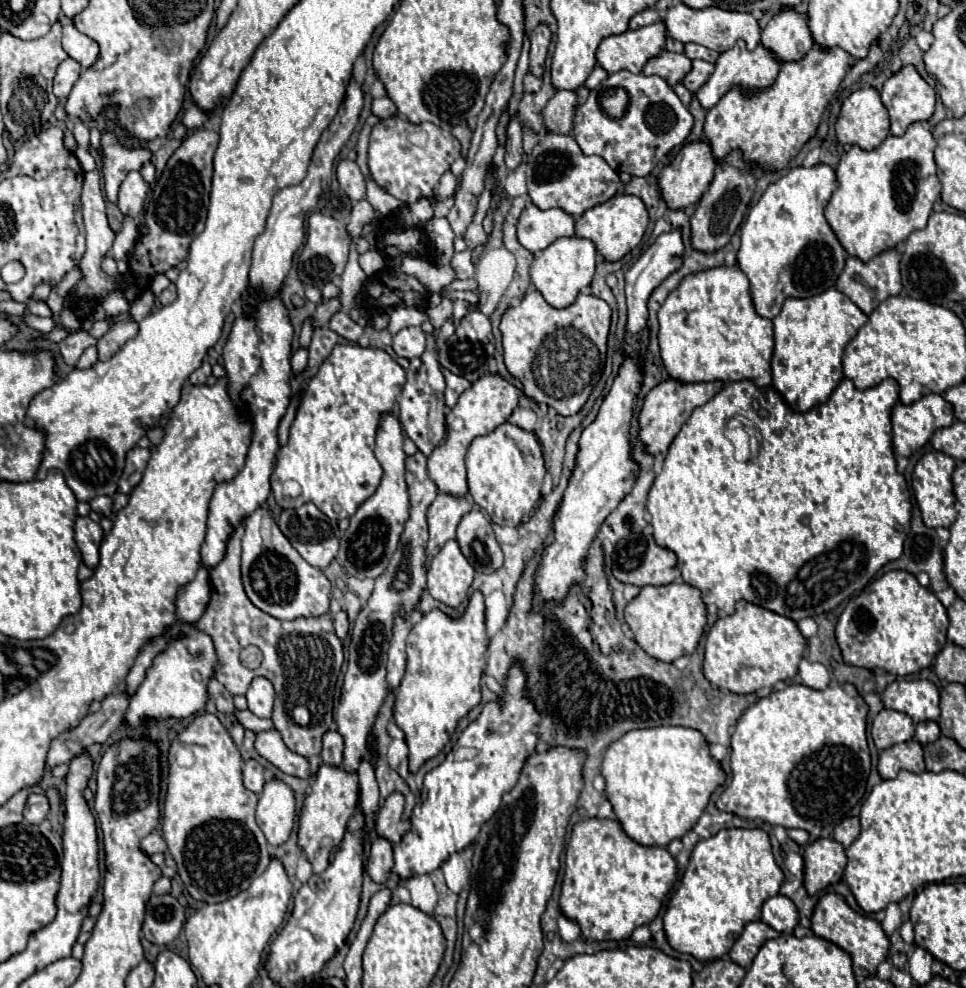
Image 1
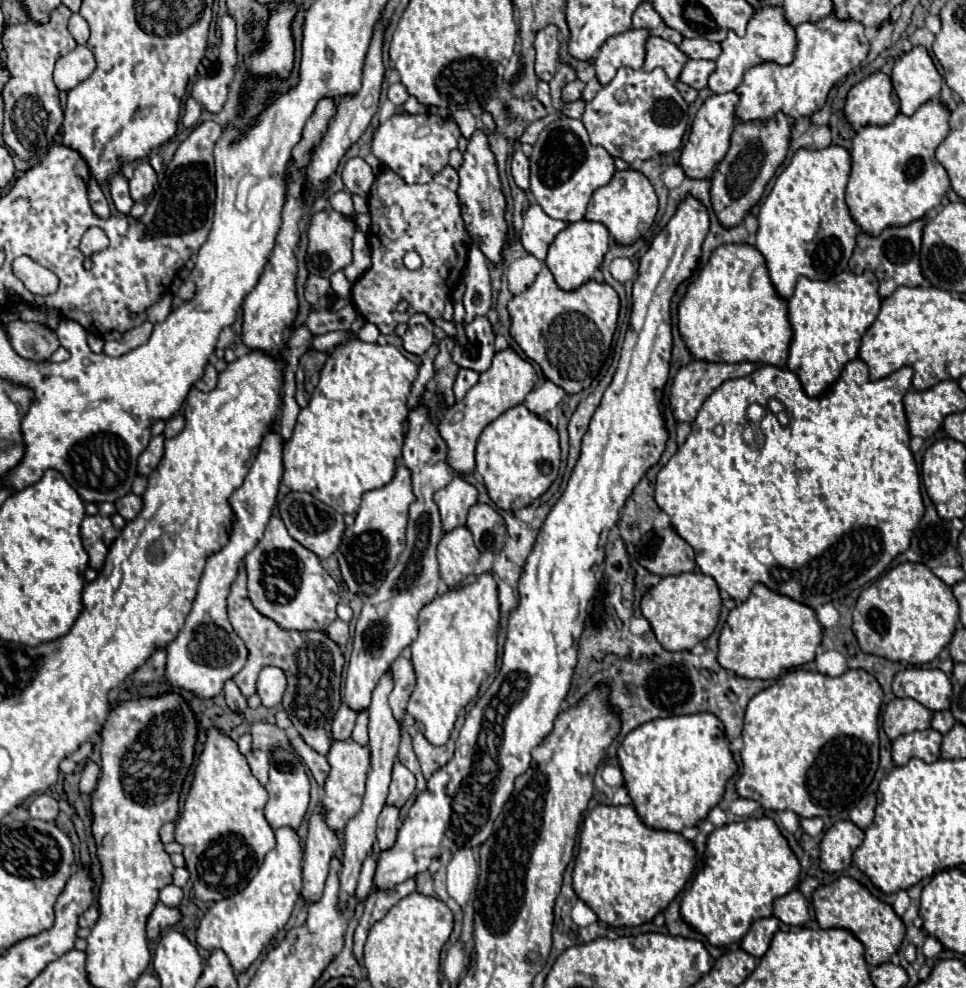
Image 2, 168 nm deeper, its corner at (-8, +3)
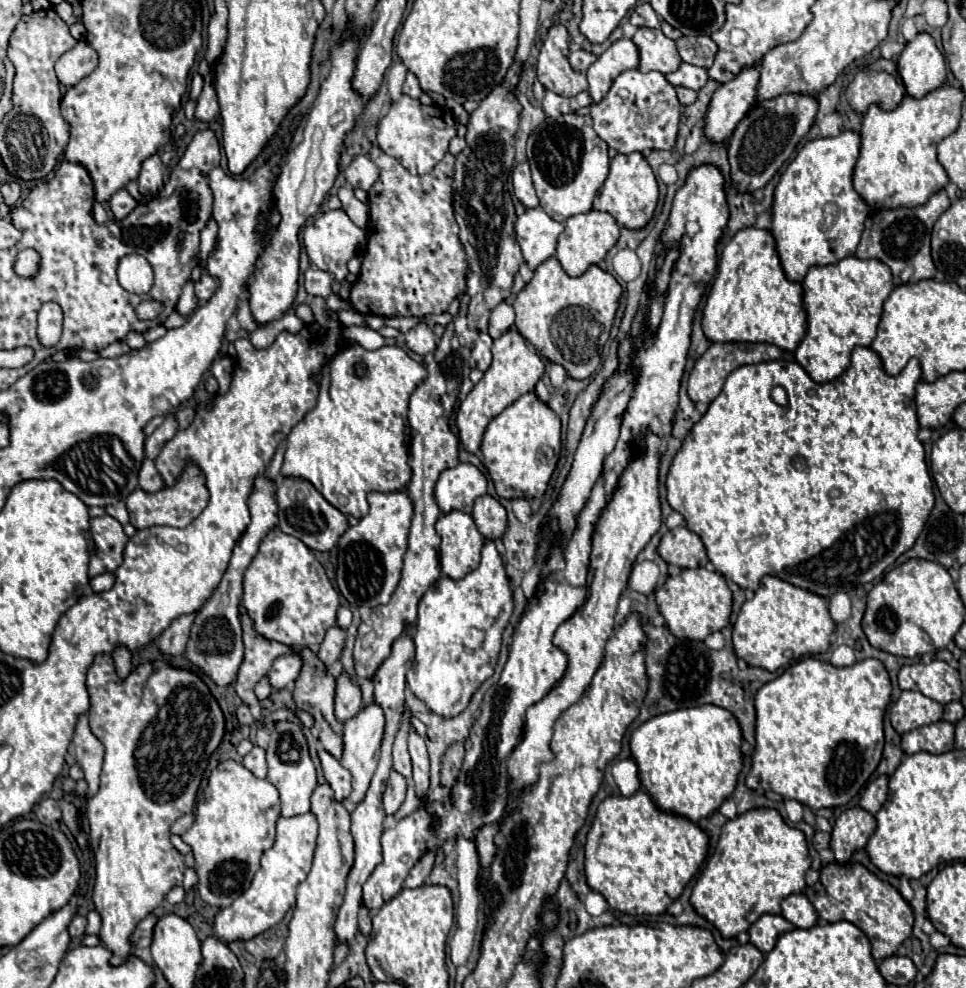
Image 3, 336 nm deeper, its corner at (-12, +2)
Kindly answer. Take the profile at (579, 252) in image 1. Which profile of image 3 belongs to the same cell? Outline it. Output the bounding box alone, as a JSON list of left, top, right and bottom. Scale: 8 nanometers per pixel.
[557,209,619,277]

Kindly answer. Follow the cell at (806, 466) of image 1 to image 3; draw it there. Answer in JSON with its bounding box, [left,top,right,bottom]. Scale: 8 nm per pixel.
[667,347,935,599]

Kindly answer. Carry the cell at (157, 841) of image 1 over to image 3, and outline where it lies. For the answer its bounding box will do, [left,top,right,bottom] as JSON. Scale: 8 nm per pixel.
[171,813,195,835]

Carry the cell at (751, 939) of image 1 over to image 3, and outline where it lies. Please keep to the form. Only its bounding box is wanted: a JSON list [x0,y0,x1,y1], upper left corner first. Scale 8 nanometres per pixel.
[749,915,795,953]

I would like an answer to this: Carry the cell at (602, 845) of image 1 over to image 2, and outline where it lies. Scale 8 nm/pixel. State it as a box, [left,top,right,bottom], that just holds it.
[573,806,695,928]

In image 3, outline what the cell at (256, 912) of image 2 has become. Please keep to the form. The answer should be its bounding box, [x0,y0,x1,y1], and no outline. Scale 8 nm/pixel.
[215,811,317,941]

